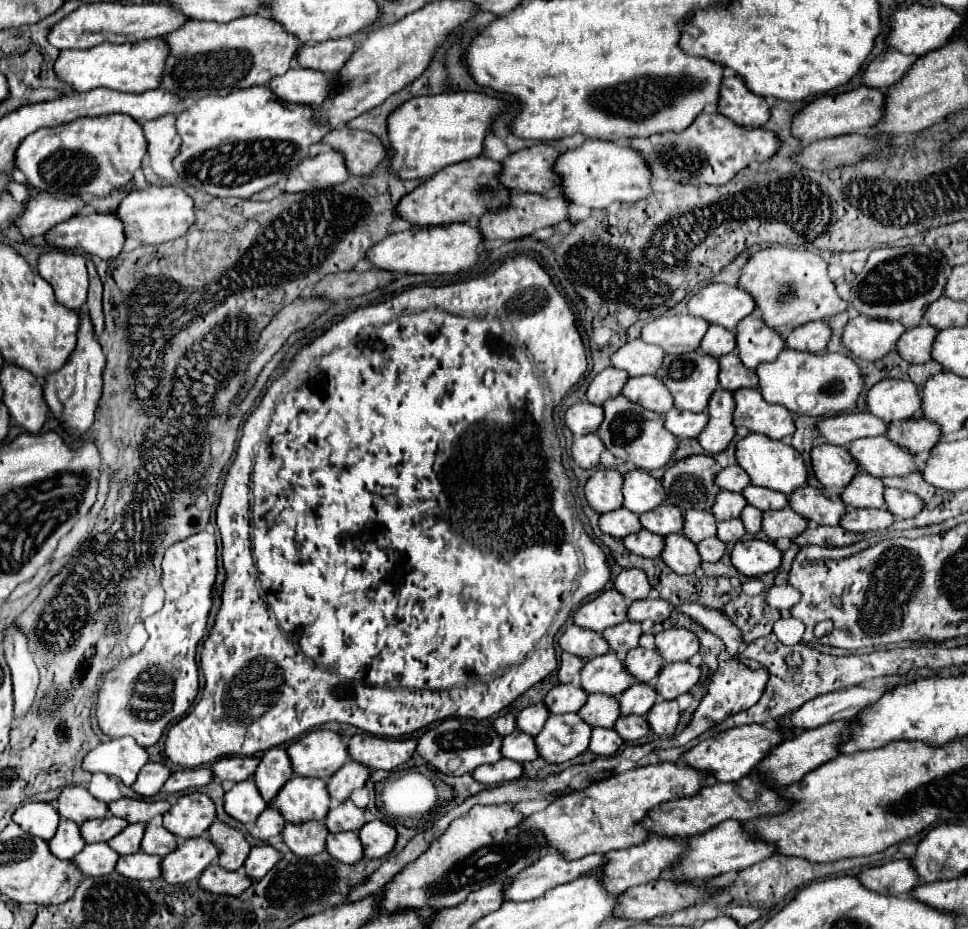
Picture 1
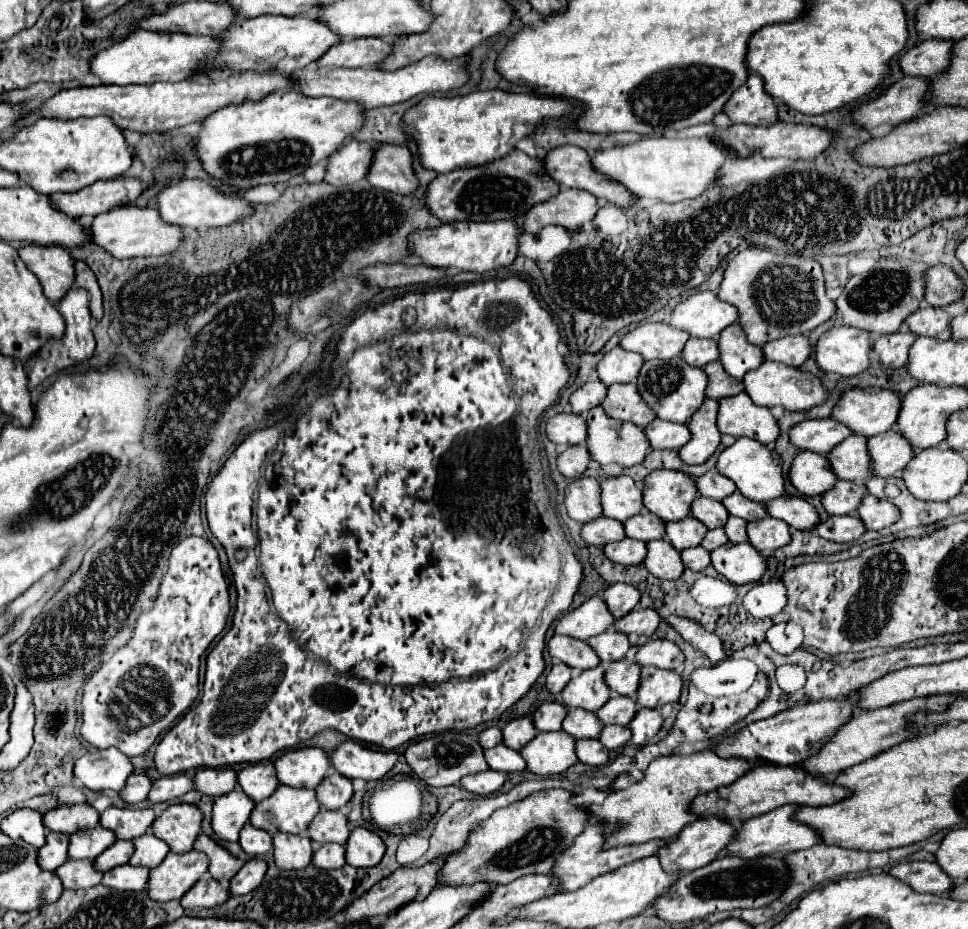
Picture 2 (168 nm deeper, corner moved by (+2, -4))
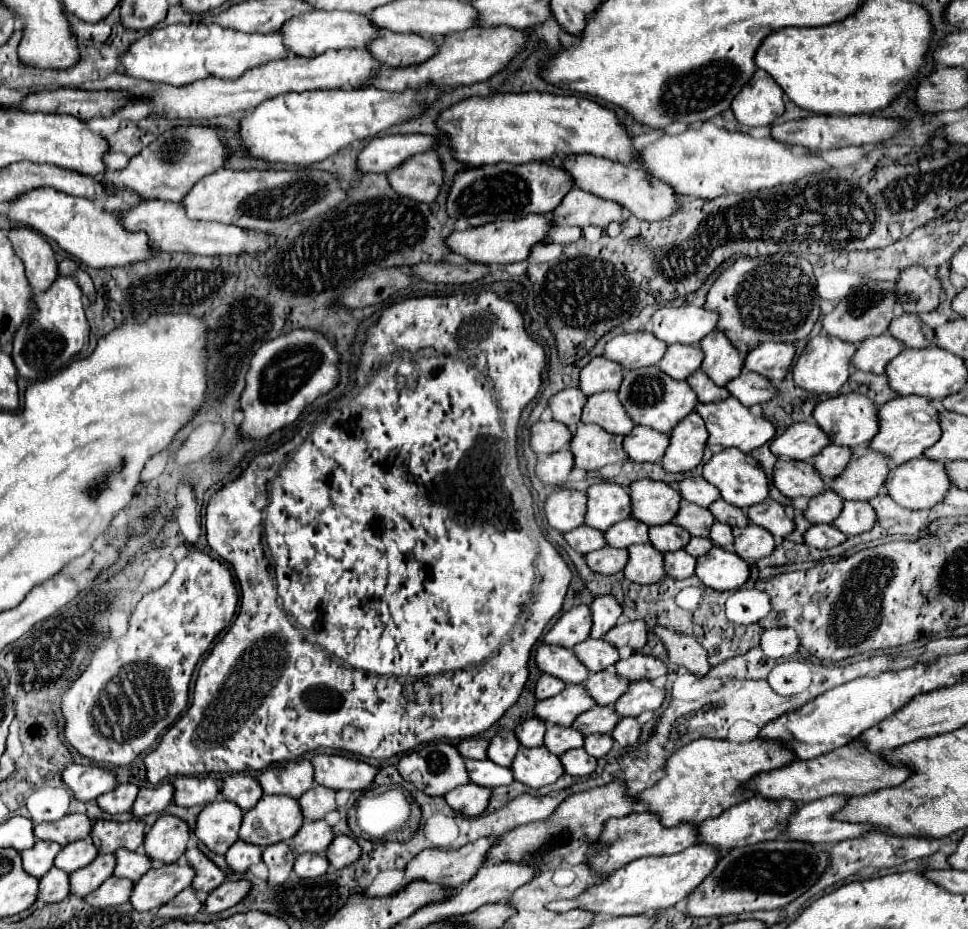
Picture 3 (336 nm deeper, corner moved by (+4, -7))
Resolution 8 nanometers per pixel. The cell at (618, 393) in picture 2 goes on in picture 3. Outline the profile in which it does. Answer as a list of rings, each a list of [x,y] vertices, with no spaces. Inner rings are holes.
[[[603,391],[591,395],[585,403],[581,419],[587,423],[597,423],[599,427],[615,435],[629,435],[629,431],[635,427],[633,419],[619,401],[617,391]]]

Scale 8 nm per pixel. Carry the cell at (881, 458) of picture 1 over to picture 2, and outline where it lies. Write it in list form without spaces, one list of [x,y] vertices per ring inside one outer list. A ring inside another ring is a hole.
[[[849,436],[839,446],[835,446],[827,460],[837,474],[839,480],[851,480],[857,484],[865,484],[871,478],[871,460],[867,456],[867,438],[863,436]]]

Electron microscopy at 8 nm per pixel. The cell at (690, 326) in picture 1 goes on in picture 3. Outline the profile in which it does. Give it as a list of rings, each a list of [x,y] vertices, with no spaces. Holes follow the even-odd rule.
[[[635,331],[613,337],[605,345],[603,357],[621,363],[625,369],[639,369],[645,365],[657,365],[665,351],[665,341],[657,339],[653,333]]]

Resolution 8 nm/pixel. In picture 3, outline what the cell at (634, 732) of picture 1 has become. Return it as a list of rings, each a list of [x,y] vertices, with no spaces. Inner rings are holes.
[[[585,735],[585,751],[589,751],[589,755],[601,759],[605,757],[611,747],[613,747],[613,737],[611,735]]]

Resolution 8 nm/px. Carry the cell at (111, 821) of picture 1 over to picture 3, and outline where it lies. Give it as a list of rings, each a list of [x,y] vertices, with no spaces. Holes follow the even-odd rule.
[[[81,839],[77,843],[69,843],[61,849],[61,853],[55,859],[55,867],[73,873],[81,867],[87,867],[95,857],[99,855],[97,847],[91,843],[91,839]]]

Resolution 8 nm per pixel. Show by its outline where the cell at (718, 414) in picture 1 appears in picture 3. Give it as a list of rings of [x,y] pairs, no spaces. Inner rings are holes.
[[[693,411],[671,431],[671,445],[661,461],[665,471],[685,473],[695,469],[703,459],[705,443],[707,443],[705,423],[701,415]]]

